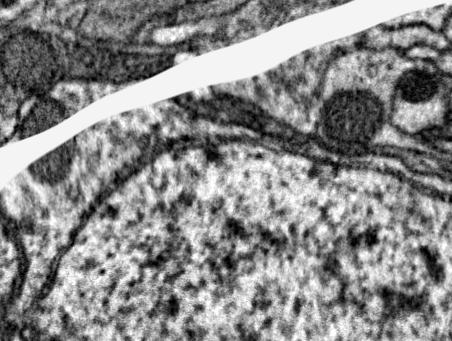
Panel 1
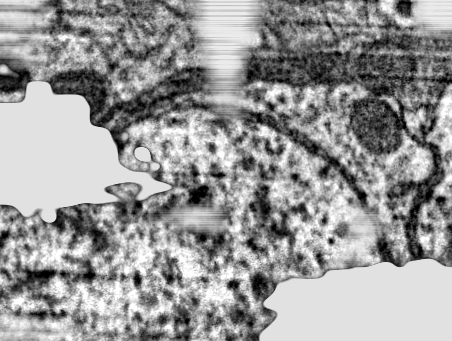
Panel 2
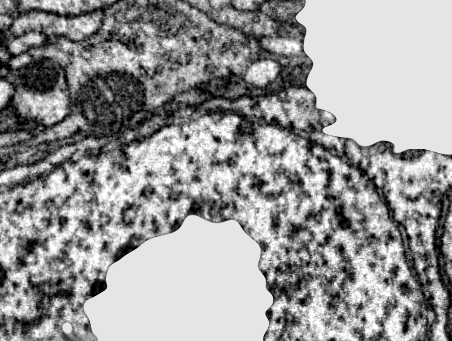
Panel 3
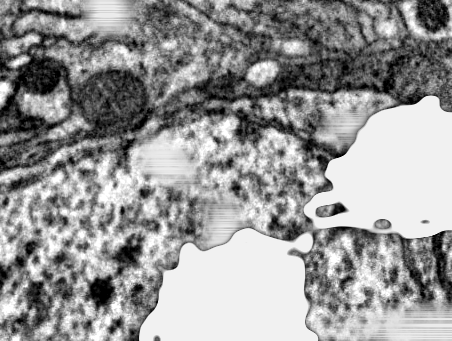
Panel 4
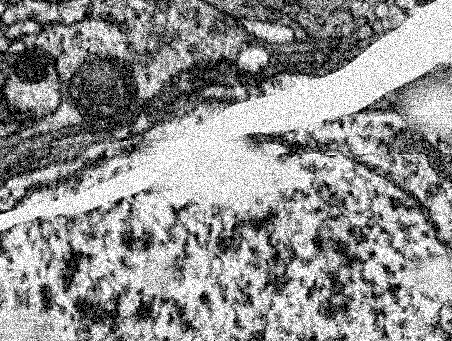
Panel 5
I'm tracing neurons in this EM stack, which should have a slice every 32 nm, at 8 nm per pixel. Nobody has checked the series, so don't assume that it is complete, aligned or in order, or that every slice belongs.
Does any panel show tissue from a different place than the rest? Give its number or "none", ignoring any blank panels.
none

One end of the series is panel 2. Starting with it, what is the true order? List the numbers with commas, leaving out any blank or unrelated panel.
2, 1, 5, 3, 4

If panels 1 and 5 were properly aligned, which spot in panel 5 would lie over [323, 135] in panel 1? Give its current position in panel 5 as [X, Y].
[133, 103]

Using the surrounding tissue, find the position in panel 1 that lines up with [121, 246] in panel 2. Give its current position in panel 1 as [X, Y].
[311, 270]

